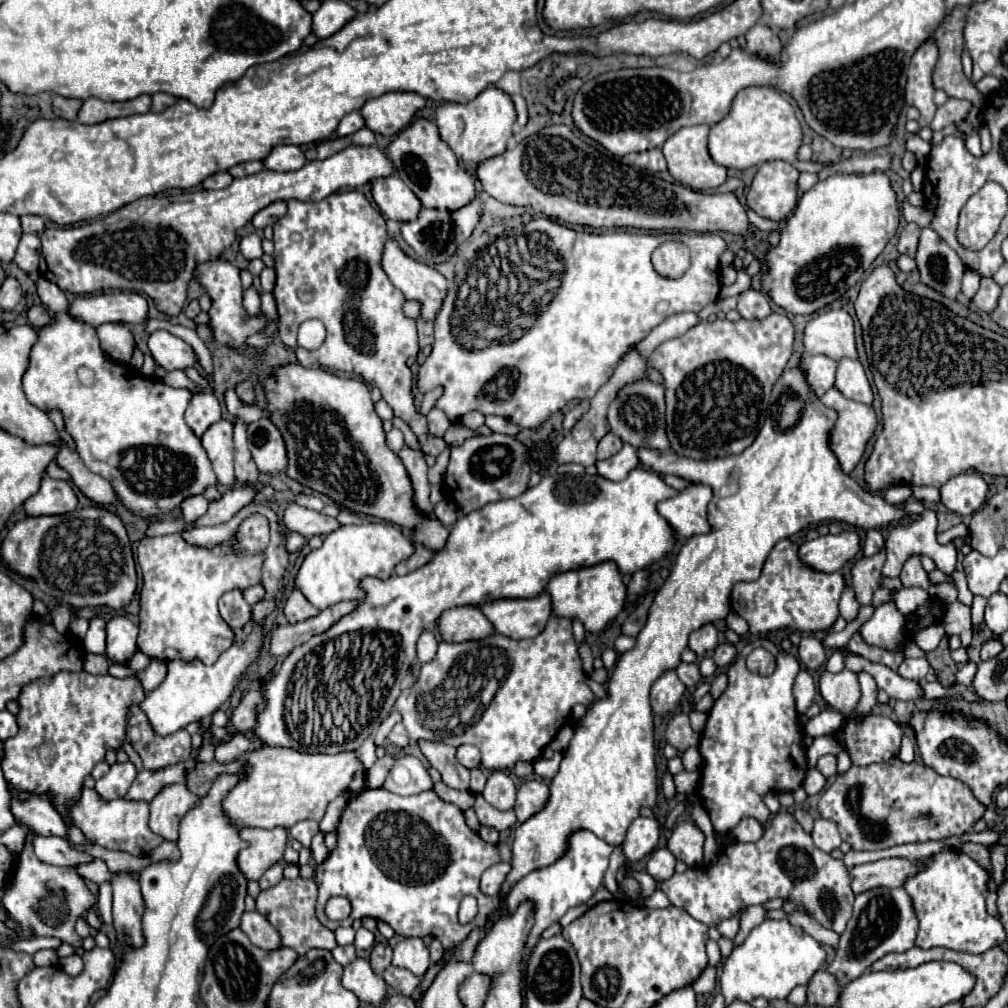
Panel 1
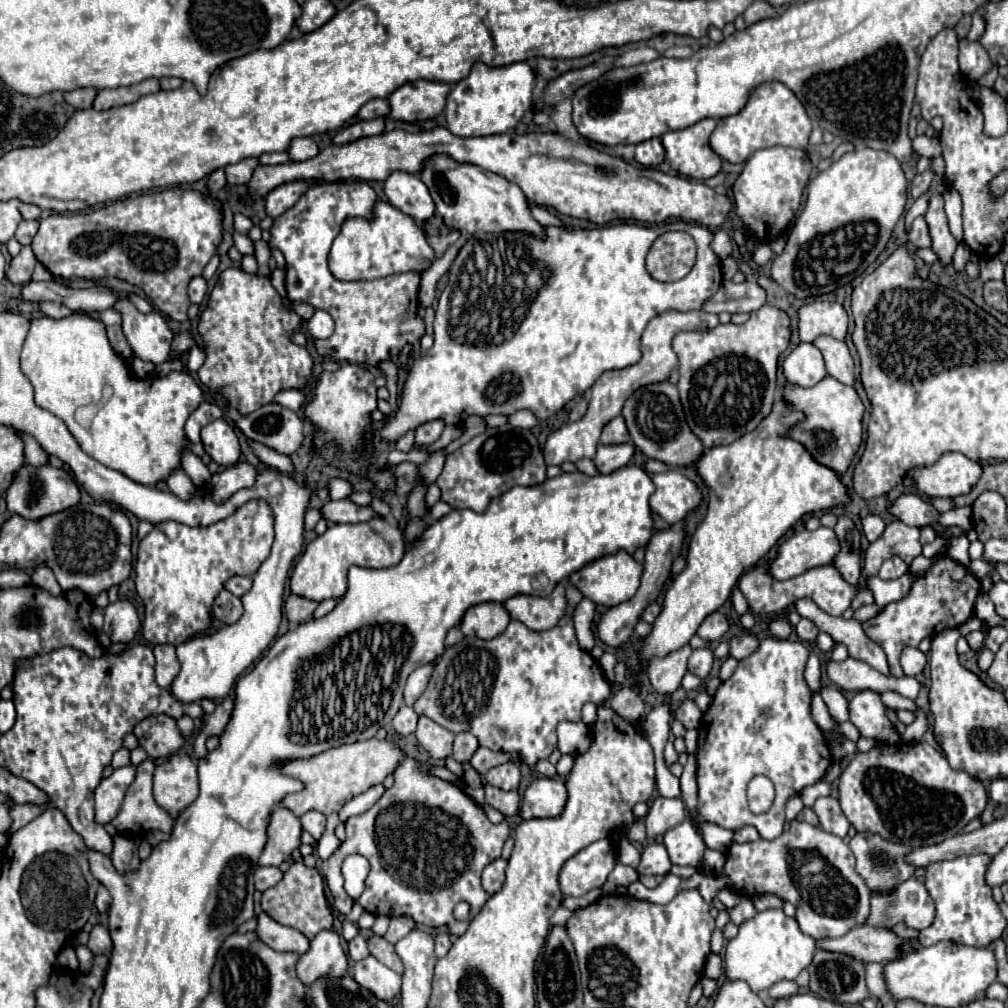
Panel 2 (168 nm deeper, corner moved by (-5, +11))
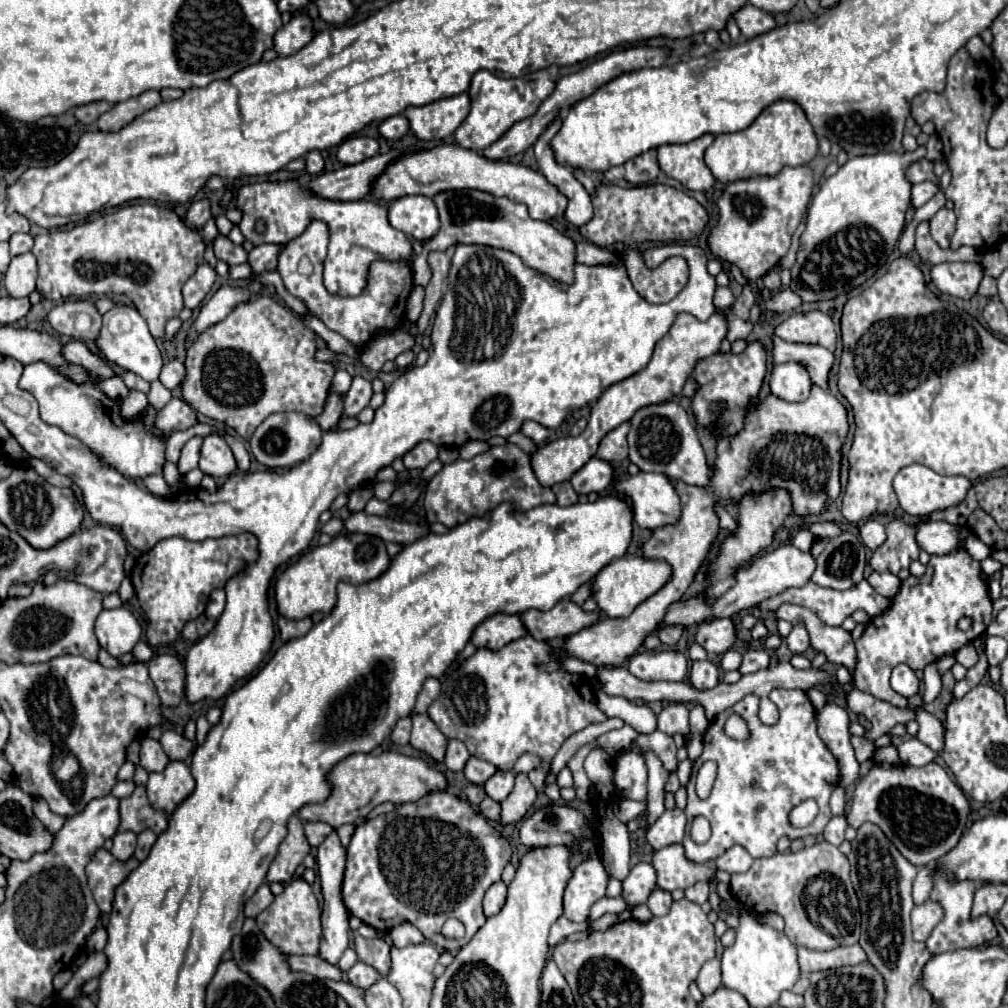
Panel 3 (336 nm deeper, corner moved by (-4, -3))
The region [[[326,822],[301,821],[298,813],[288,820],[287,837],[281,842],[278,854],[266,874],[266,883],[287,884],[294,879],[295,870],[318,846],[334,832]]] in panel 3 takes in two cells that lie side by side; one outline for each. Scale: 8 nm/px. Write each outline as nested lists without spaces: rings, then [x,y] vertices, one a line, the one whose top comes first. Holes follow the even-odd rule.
[[[298,813],[288,820],[287,837],[281,842],[278,854],[273,859],[266,874],[266,883],[277,882],[287,884],[294,879],[295,870],[304,862],[307,855],[312,854],[313,849],[306,840],[304,834],[304,821],[301,821]]]
[[[304,821],[304,834],[313,851],[318,849],[325,838],[334,831],[334,828],[326,822]]]

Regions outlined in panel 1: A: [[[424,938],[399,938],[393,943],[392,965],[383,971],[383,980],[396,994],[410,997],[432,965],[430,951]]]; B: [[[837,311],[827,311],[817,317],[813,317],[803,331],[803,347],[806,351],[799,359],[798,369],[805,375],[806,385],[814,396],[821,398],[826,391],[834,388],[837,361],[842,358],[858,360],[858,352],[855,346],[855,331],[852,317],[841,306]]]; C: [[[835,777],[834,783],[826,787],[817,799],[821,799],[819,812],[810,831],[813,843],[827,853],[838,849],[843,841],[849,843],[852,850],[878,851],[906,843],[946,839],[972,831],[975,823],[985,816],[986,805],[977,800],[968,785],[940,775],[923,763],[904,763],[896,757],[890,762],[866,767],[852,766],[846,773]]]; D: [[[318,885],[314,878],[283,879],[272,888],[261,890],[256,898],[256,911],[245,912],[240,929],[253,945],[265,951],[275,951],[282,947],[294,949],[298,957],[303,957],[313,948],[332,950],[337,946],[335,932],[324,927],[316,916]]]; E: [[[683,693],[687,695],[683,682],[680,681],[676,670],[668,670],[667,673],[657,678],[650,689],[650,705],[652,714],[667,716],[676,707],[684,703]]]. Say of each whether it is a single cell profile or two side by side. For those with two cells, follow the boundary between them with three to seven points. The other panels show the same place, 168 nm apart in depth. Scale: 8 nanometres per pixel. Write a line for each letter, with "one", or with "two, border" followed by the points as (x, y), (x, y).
A: two, border (392, 965), (406, 968), (419, 978)
B: two, border (806, 354), (825, 354), (835, 362)
C: two, border (818, 815), (830, 818), (837, 825), (838, 832), (843, 840)
D: two, border (255, 911), (263, 915), (277, 931), (280, 935), (282, 946)
E: one

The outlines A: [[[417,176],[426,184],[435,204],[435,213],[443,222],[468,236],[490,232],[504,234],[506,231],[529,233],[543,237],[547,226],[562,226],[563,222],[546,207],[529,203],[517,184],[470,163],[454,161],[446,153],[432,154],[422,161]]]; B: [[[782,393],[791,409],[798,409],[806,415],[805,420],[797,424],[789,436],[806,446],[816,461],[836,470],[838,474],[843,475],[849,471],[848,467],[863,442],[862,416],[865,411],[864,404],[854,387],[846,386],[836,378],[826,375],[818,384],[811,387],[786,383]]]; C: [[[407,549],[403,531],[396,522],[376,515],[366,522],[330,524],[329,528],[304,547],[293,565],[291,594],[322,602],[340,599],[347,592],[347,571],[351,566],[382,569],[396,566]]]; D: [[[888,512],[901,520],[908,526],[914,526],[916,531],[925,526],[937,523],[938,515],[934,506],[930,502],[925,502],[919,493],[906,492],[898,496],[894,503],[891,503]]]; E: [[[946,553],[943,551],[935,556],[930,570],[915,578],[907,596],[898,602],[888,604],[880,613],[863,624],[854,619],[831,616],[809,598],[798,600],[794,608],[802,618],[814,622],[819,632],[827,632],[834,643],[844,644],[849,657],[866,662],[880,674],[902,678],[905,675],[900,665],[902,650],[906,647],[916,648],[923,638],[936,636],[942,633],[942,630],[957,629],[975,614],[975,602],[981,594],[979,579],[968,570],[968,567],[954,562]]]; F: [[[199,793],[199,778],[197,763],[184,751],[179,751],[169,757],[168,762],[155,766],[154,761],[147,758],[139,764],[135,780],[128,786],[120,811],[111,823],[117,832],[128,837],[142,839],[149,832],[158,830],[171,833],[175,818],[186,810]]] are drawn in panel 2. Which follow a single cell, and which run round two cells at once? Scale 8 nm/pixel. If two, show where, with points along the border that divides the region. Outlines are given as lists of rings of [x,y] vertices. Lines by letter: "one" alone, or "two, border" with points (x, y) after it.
A: two, border (529, 203), (529, 212), (544, 227)
B: one
C: one
D: one
E: two, border (862, 624), (861, 628), (863, 631), (885, 654), (891, 674)
F: two, border (155, 766), (152, 775), (153, 798), (174, 819)

